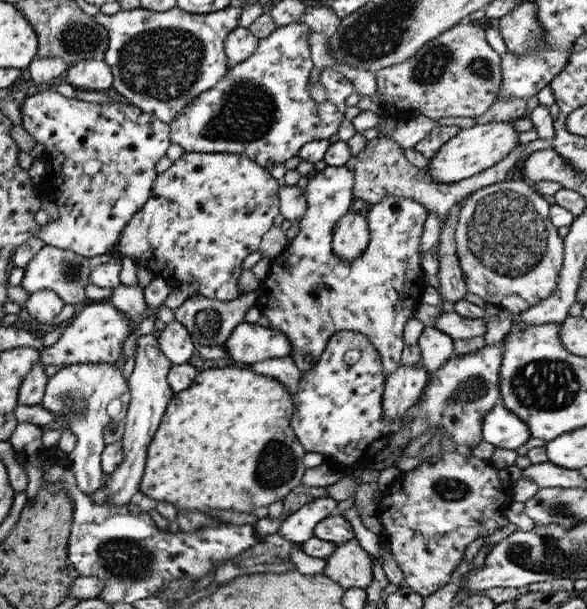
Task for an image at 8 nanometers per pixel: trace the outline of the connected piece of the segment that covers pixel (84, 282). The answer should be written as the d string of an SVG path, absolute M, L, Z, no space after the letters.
M45 244L24 267L20 286L29 294L47 288L54 289L66 304L71 303L75 307L79 305L80 308L90 302L84 290L90 283L90 273L93 270L89 259L90 257L79 255L77 252Z

